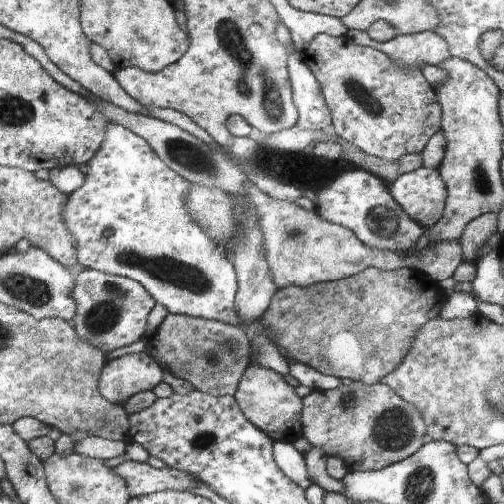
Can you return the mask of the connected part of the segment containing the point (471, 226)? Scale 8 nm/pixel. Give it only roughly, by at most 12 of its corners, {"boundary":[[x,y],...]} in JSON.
{"boundary":[[497,214],[468,222],[460,238],[464,260],[475,262],[478,249],[496,233]]}

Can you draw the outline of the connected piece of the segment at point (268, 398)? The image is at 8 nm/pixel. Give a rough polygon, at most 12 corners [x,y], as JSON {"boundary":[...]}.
{"boundary":[[251,360],[233,397],[273,441],[303,437],[302,398]]}

